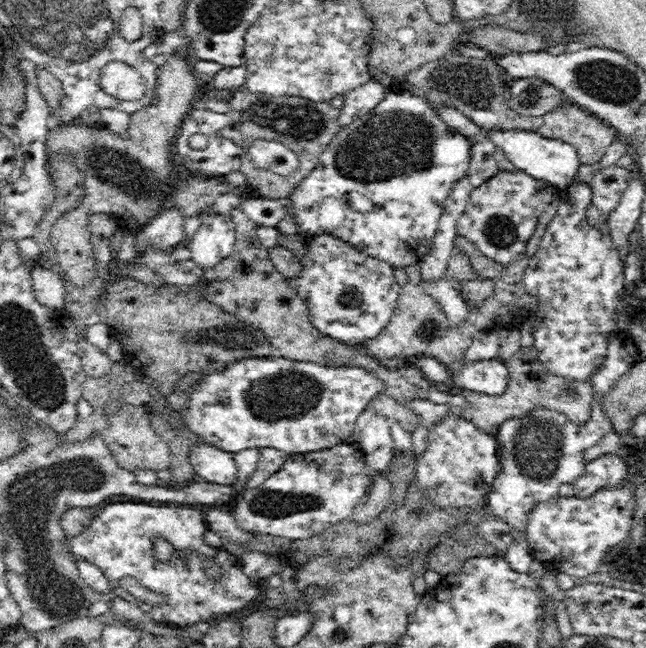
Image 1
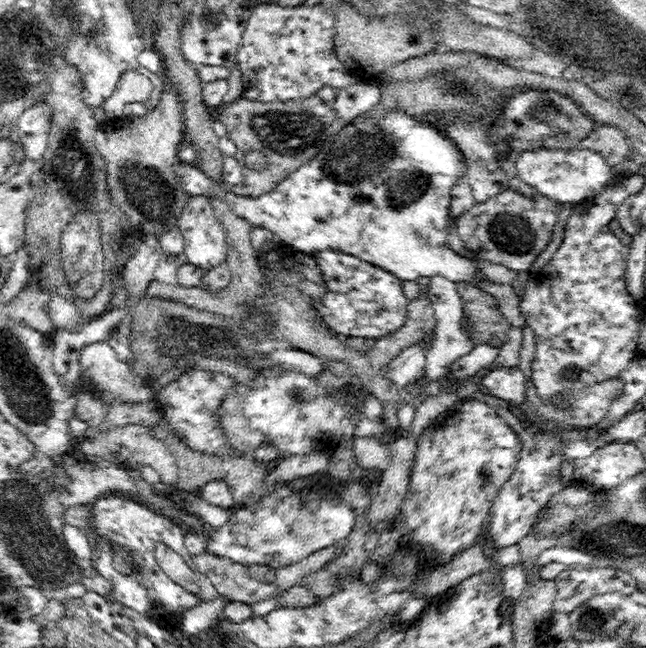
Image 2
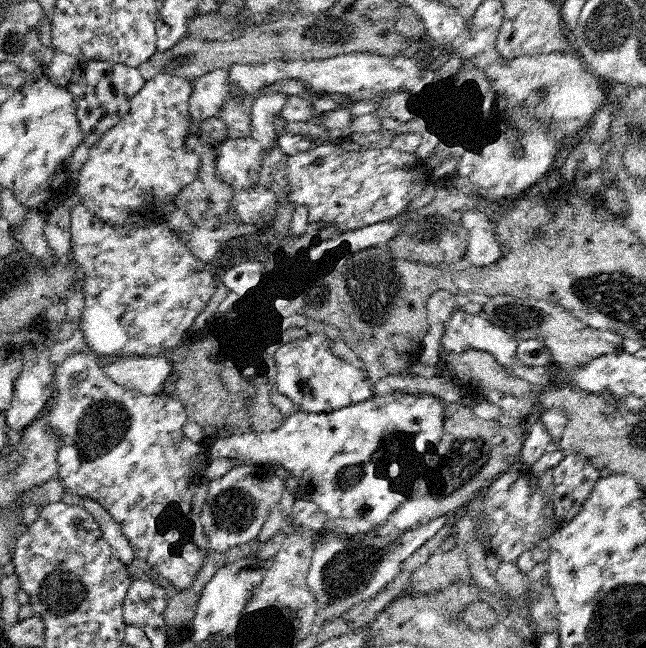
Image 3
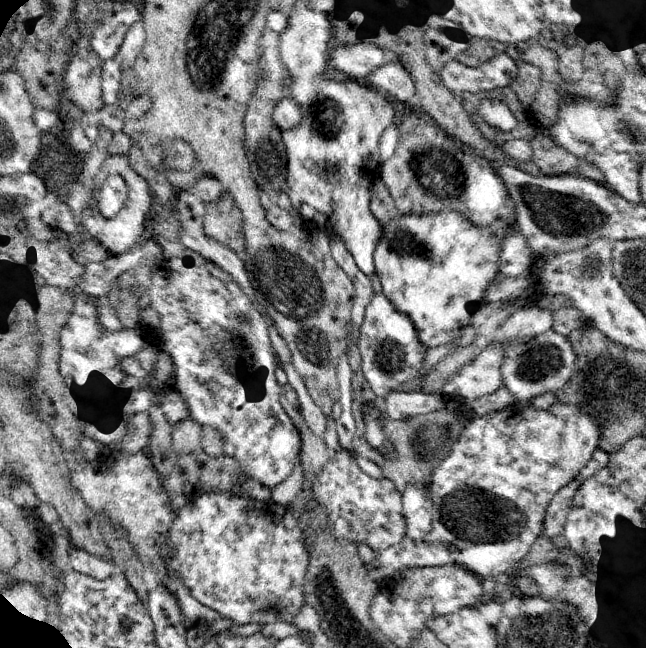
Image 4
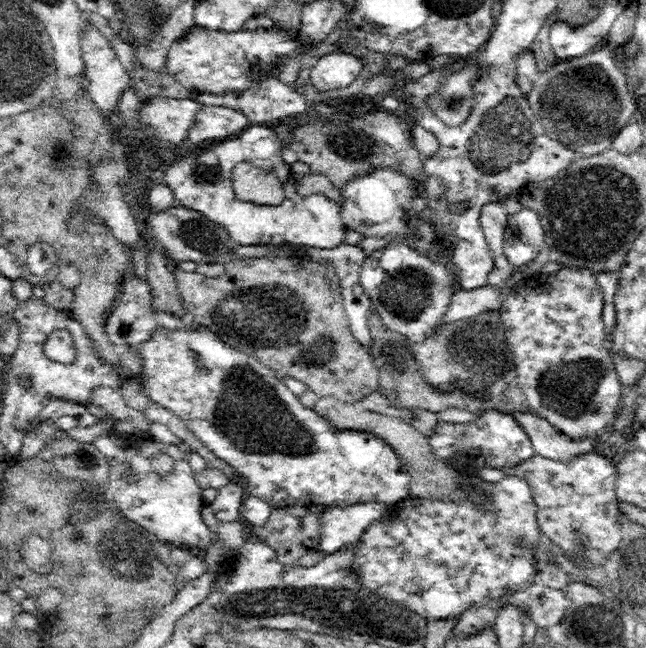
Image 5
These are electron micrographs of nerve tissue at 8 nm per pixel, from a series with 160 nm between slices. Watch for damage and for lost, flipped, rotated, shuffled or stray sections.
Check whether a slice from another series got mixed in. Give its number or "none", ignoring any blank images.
none

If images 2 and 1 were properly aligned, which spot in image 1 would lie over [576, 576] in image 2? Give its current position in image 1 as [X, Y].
[587, 598]

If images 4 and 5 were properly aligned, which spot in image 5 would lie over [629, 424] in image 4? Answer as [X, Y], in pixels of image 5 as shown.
[619, 229]

